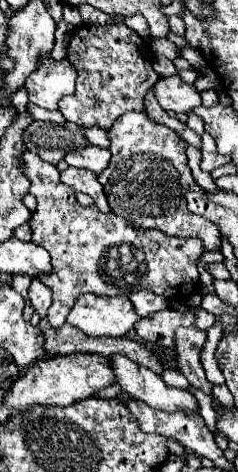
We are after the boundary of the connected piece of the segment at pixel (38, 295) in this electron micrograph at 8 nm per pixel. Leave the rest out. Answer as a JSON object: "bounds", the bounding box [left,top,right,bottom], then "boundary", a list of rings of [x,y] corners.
{"bounds":[28,278,52,315],"boundary":[[[33,278],[28,287],[28,299],[32,303],[32,307],[38,311],[38,315],[46,315],[48,307],[52,303],[52,292],[46,289],[46,286],[38,281],[38,278]]]}

